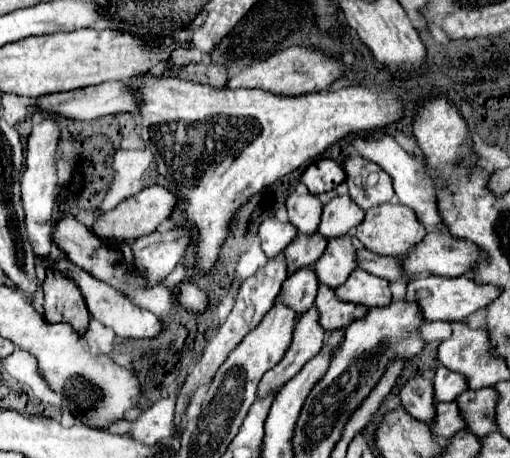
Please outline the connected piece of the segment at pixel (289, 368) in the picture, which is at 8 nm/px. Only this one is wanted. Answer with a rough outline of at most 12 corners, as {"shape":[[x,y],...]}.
{"shape":[[316,308],[298,320],[282,360],[262,376],[258,398],[278,394],[322,350]]}

